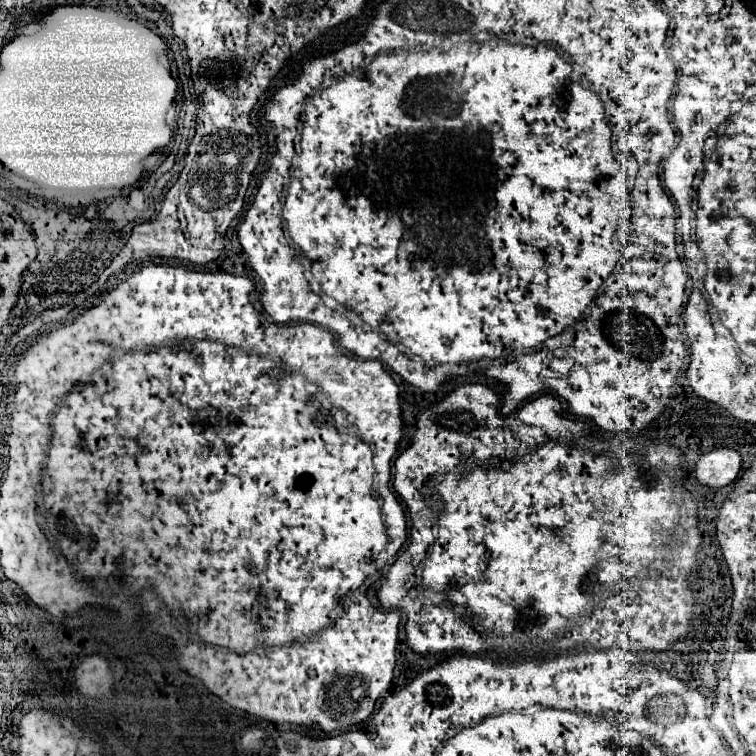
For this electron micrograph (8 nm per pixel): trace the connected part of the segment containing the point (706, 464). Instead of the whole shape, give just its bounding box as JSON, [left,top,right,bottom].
[695,447,741,487]

